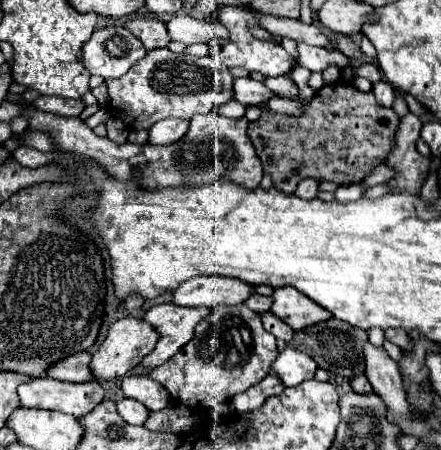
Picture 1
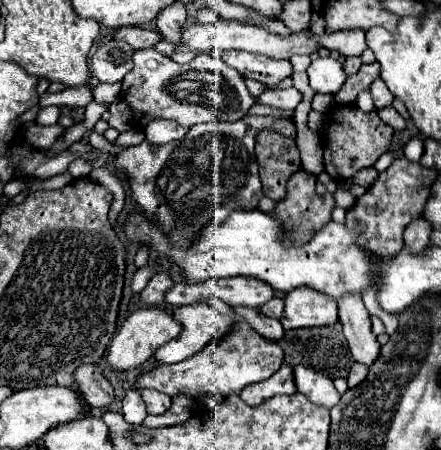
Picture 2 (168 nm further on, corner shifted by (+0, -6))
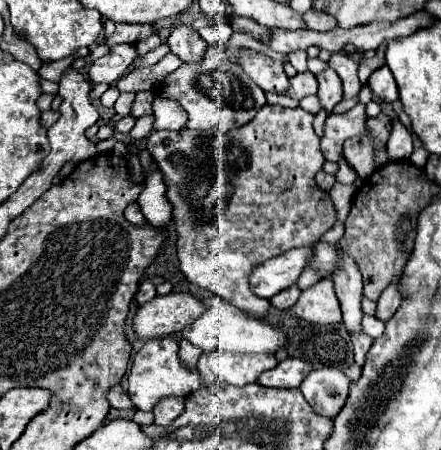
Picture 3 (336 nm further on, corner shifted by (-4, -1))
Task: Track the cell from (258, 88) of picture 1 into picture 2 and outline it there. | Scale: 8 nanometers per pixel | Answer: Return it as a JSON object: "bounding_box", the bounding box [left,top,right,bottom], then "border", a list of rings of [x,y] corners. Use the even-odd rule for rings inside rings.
{"bounding_box":[255,86,301,110],"border":[[[293,86],[285,90],[265,90],[259,96],[255,96],[255,102],[271,106],[271,108],[295,110],[295,106],[301,102],[301,94]]]}

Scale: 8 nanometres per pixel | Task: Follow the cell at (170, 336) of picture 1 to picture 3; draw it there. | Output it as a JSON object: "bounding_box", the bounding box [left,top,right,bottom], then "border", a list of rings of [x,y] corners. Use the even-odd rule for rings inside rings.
{"bounding_box":[181,297,287,353],"border":[[[203,297],[203,301],[207,311],[195,323],[185,327],[185,331],[181,331],[183,339],[191,341],[203,351],[221,349],[229,353],[277,353],[279,349],[287,347],[287,335],[281,329],[247,315],[245,311],[229,305],[219,297]]]}

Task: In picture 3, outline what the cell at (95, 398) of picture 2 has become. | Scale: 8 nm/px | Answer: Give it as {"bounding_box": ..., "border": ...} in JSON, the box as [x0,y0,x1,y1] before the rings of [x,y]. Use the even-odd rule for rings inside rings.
{"bounding_box":[107,385,135,409],"border":[[[117,385],[117,387],[113,387],[111,391],[109,391],[109,395],[107,395],[107,399],[109,399],[109,403],[111,403],[111,407],[115,407],[115,409],[135,409],[135,405],[131,403],[131,399],[129,399],[129,395],[121,389],[121,385]]]}

